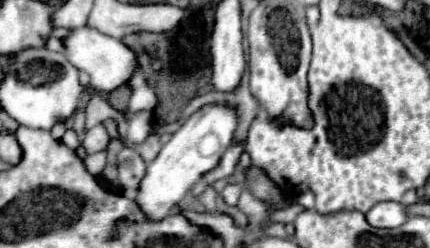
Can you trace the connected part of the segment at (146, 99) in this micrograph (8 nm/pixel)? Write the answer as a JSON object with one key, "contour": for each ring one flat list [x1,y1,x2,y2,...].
{"contour":[[136,70,136,74,130,78,128,82,132,86,132,98,128,102,128,110,130,112,140,112,140,110,154,110,158,100,154,90,148,86,148,82,144,80,142,72]]}

